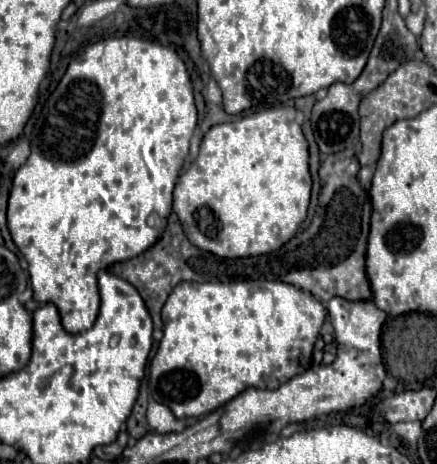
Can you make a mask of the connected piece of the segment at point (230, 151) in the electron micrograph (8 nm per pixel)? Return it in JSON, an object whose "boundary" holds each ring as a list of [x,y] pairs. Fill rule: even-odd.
{"boundary":[[[276,107],[246,115],[238,121],[212,125],[204,135],[196,161],[180,173],[174,187],[174,213],[186,237],[198,249],[230,259],[254,257],[280,249],[280,245],[296,235],[308,211],[312,179],[308,171],[308,143],[294,117],[294,107]]]}

